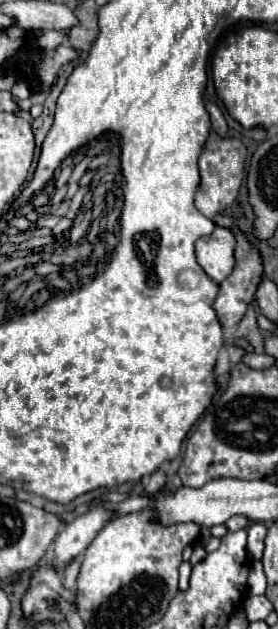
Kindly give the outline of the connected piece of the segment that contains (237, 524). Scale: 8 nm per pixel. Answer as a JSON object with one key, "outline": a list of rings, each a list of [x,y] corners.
{"outline":[[[231,516],[227,522],[225,522],[225,528],[229,530],[229,532],[237,532],[237,530],[243,530],[243,528],[247,528],[251,522],[245,518],[245,516]]]}

